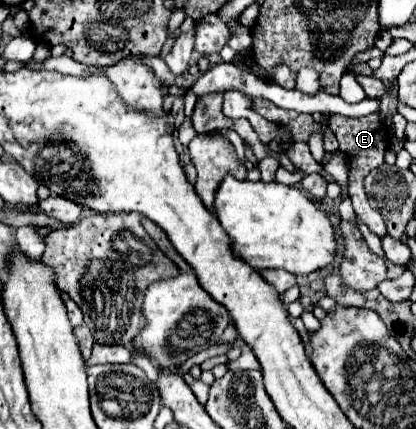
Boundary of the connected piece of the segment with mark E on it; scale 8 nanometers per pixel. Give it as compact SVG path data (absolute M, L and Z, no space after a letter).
M379 113L359 117L359 119L345 119L341 115L333 115L329 127L331 127L331 131L335 133L335 137L339 141L339 151L345 153L349 157L349 163L351 163L351 169L349 169L349 197L351 197L351 203L353 203L353 209L355 209L357 217L369 227L371 233L375 233L377 237L385 237L387 235L385 223L383 223L379 211L371 209L369 199L367 199L365 189L363 189L363 179L371 169L375 169L383 163L383 153L389 145L389 131L379 121Z

